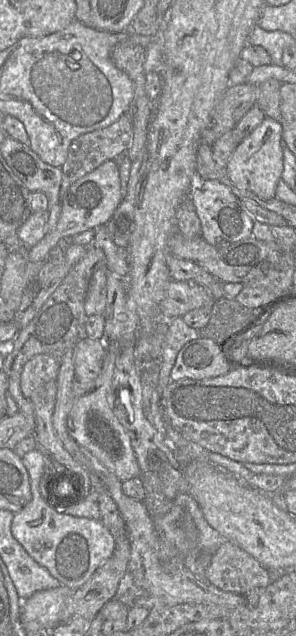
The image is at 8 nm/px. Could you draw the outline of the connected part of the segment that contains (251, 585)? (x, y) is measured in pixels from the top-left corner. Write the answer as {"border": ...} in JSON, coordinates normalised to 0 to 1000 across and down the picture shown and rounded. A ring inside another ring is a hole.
{"border":[[[777,851],[753,852],[720,869],[693,909],[750,929],[821,937],[919,917],[905,895]]]}

